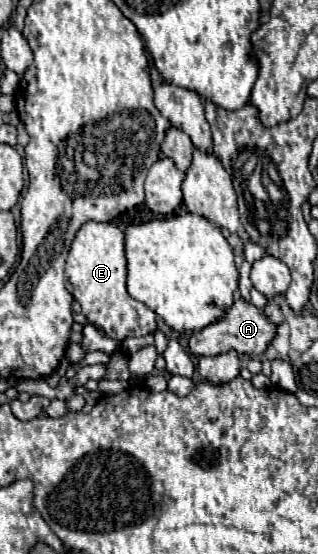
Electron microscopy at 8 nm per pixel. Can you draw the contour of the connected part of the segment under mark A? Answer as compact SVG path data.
M239 298L235 304L229 308L223 320L217 324L211 324L209 328L203 328L201 332L195 332L189 340L189 350L197 356L217 356L229 350L235 350L237 354L249 354L249 356L259 356L267 350L271 340L277 336L277 324L273 324L261 308L255 304Z

